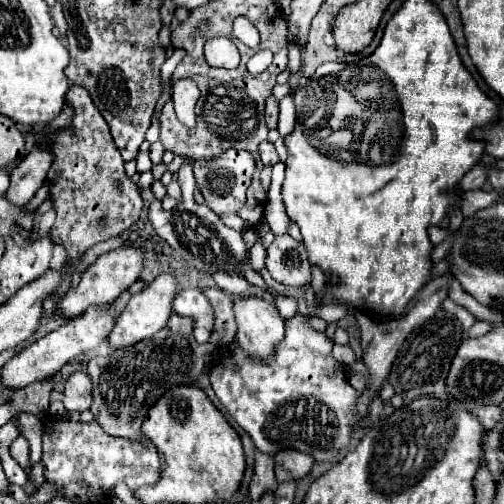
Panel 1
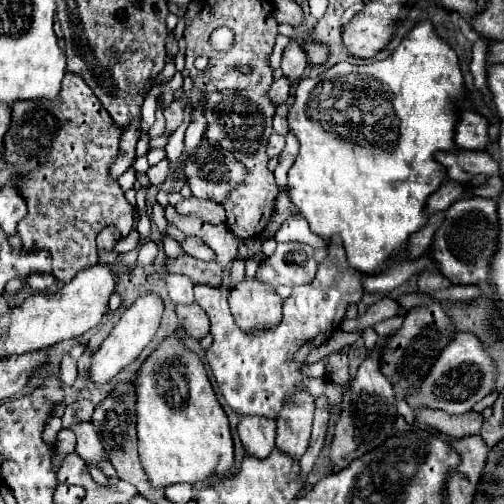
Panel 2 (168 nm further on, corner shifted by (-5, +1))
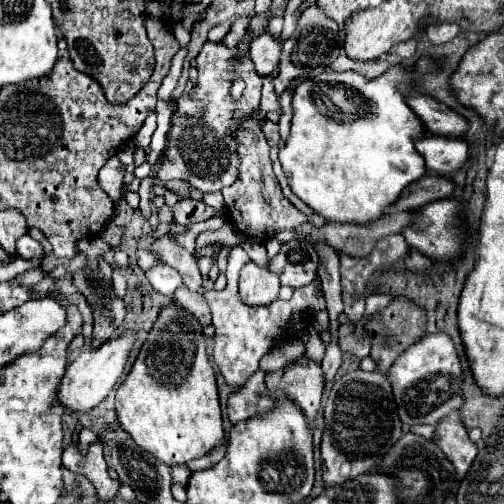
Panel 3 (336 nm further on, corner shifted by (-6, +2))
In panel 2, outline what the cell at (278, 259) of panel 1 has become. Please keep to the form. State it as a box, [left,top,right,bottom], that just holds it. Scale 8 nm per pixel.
[256,242,316,286]

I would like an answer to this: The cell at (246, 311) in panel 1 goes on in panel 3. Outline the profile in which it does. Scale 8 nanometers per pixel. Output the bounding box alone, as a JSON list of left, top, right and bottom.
[239,263,279,305]

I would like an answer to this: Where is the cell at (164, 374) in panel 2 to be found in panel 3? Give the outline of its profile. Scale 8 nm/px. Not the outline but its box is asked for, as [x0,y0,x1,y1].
[115,303,223,467]

